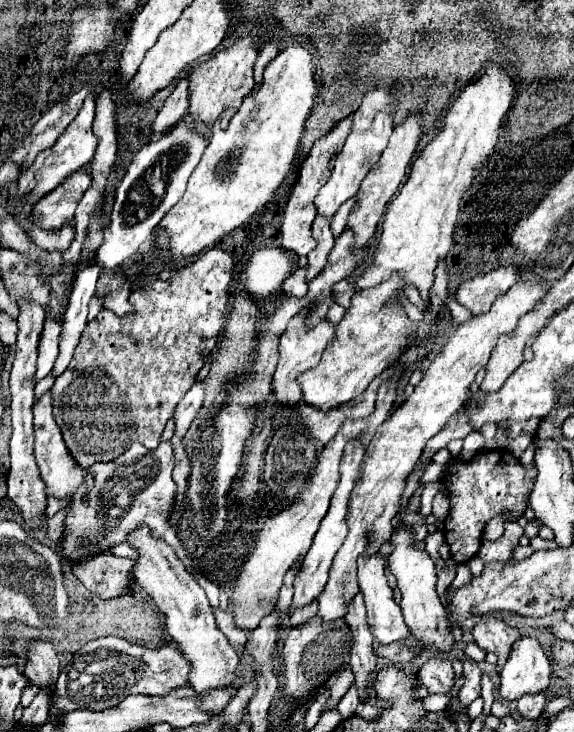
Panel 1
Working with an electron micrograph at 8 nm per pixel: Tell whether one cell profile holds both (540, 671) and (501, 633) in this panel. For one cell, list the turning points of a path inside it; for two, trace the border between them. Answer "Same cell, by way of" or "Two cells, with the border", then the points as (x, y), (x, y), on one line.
Two cells, with the border (499, 673), (502, 671), (504, 664), (508, 661), (513, 645), (518, 640), (521, 640), (522, 636)

